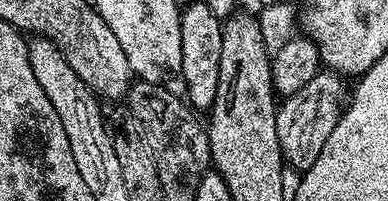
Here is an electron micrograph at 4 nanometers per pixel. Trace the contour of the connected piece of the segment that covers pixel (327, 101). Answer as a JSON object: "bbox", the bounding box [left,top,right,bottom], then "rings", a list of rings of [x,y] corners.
{"bbox":[274,70,344,169],"rings":[[[321,70],[306,86],[301,87],[291,96],[285,97],[277,105],[274,117],[278,145],[282,147],[283,161],[291,169],[310,168],[312,162],[316,162],[320,150],[324,150],[324,142],[328,134],[332,134],[340,115],[340,105],[343,103],[342,84],[344,84],[343,77],[337,72]]]}

